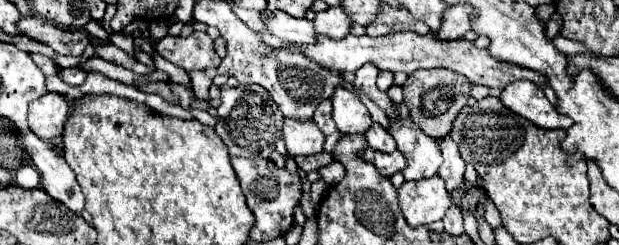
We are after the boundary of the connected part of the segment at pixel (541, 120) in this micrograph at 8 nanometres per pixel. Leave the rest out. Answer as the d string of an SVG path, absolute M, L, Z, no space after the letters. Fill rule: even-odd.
M514 81L508 87L504 87L500 95L502 103L534 123L542 129L568 129L572 125L572 119L558 113L554 105L546 99L544 91L534 85L532 81Z

